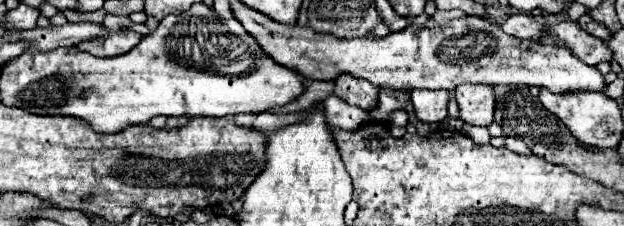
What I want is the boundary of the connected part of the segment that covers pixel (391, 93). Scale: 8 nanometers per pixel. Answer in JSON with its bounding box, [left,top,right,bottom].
[370,88,410,120]

